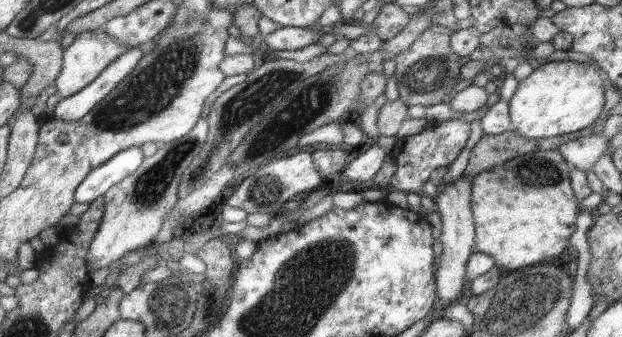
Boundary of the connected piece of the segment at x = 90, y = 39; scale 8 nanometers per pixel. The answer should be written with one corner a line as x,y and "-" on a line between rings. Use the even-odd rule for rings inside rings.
103,28
76,34
73,43
63,50
61,70
57,78
52,82
57,94
61,96
61,99
75,94
75,92
81,90
95,79
109,65
109,62
115,61
115,58
132,48
127,45
119,45
104,32

